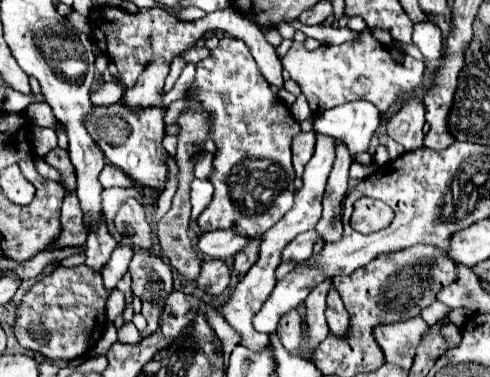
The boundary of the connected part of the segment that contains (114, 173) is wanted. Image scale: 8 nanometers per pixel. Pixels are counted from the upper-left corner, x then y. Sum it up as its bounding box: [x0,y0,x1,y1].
[99,164,134,189]

